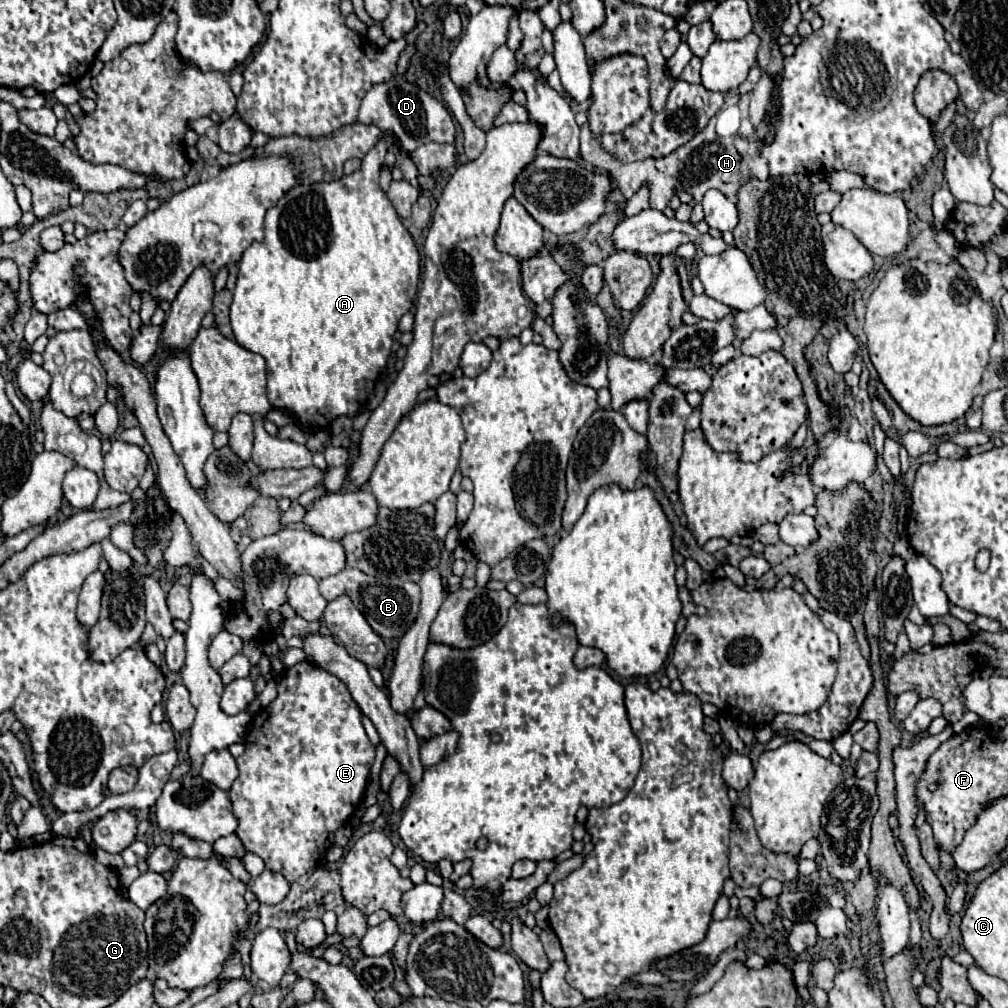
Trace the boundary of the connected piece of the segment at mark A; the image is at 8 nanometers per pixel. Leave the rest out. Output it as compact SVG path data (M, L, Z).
M379 141L361 161L361 167L353 171L351 175L343 175L341 179L329 181L329 183L313 183L305 185L299 183L293 189L289 189L275 207L271 207L265 215L265 239L261 243L251 243L239 261L239 273L237 273L237 287L233 291L233 303L231 303L231 325L235 333L235 341L243 345L245 349L259 353L267 361L267 395L273 407L285 409L295 415L297 423L303 425L309 431L325 429L335 417L349 415L355 417L367 401L367 395L373 391L375 381L383 367L387 365L387 357L391 353L393 335L397 331L399 319L403 313L407 313L413 307L417 285L419 285L419 273L421 273L421 257L413 243L411 233L403 227L397 211L393 209L391 201L379 187L379 169L387 153L387 143Z

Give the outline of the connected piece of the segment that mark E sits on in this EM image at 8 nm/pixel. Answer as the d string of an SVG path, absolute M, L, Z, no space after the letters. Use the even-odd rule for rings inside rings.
M307 659L297 663L295 667L287 669L281 679L277 681L277 697L273 703L269 703L263 711L259 711L255 717L253 717L253 727L245 739L245 753L237 759L237 767L239 767L239 775L235 779L235 783L231 785L229 789L229 797L233 799L233 811L239 819L239 829L237 829L237 837L245 843L247 851L259 855L263 861L265 861L265 867L269 871L277 871L277 873L283 873L285 879L289 881L295 881L299 879L301 875L309 873L311 869L315 869L319 865L319 861L325 857L327 849L333 845L333 833L343 827L343 823L357 811L357 807L361 805L363 801L363 793L365 793L365 787L367 787L367 777L369 777L369 769L371 769L371 763L375 759L375 747L371 745L367 733L365 733L365 727L361 723L361 709L357 707L357 703L351 699L351 693L347 689L347 685L343 681L339 681L335 675L327 673L325 669L321 667L315 667L311 665Z

